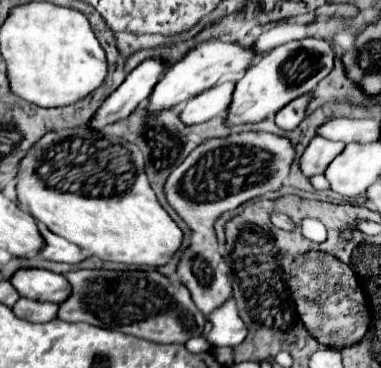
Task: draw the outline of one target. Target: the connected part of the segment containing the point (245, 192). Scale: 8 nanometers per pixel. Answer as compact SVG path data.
M239 132L239 134L229 134L225 138L205 140L165 180L163 192L165 192L169 206L191 228L191 244L185 250L181 250L181 260L177 264L177 276L189 288L195 306L205 316L209 316L211 310L221 306L231 296L231 278L219 270L221 254L219 254L219 242L217 242L213 224L217 222L217 218L223 212L235 210L243 202L257 198L257 196L263 196L269 190L277 190L287 180L289 166L291 166L293 158L295 158L295 150L287 138L281 138L281 136L275 136L269 132Z

